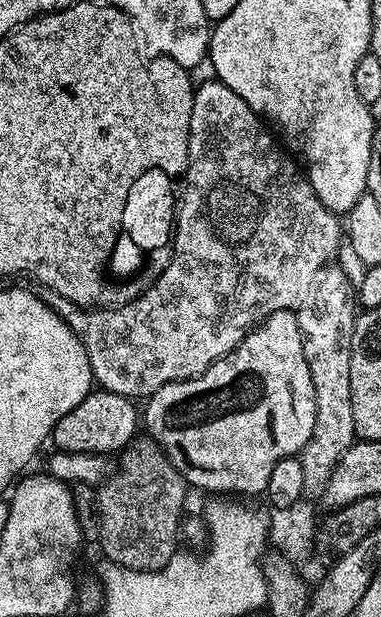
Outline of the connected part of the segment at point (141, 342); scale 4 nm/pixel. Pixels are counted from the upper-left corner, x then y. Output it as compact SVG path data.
M222 80L198 83L191 106L185 189L180 189L175 204L173 256L163 274L139 298L115 308L82 310L67 298L52 297L53 311L69 323L83 342L94 381L104 391L148 398L171 382L190 380L235 350L246 332L271 313L300 309L310 299L317 277L343 243L343 224L338 213L319 202L308 175L275 136L273 141L272 135L261 117Z

